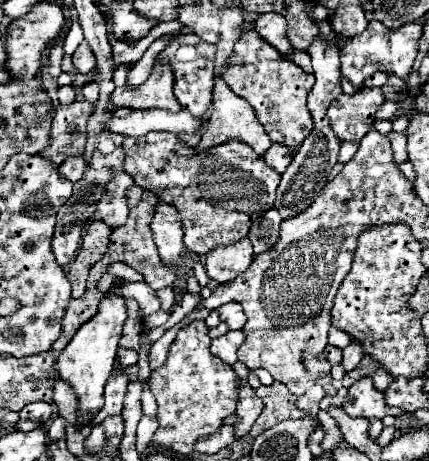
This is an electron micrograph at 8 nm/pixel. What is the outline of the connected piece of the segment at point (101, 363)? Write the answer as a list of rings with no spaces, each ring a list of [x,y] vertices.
[[[107,294],[107,298],[101,302],[99,312],[93,320],[83,324],[75,338],[65,346],[65,350],[57,358],[57,370],[61,380],[73,386],[73,392],[79,400],[79,414],[77,414],[77,428],[83,428],[85,424],[91,424],[93,416],[103,408],[103,388],[113,372],[117,348],[121,340],[123,322],[127,318],[125,298],[117,294]]]

